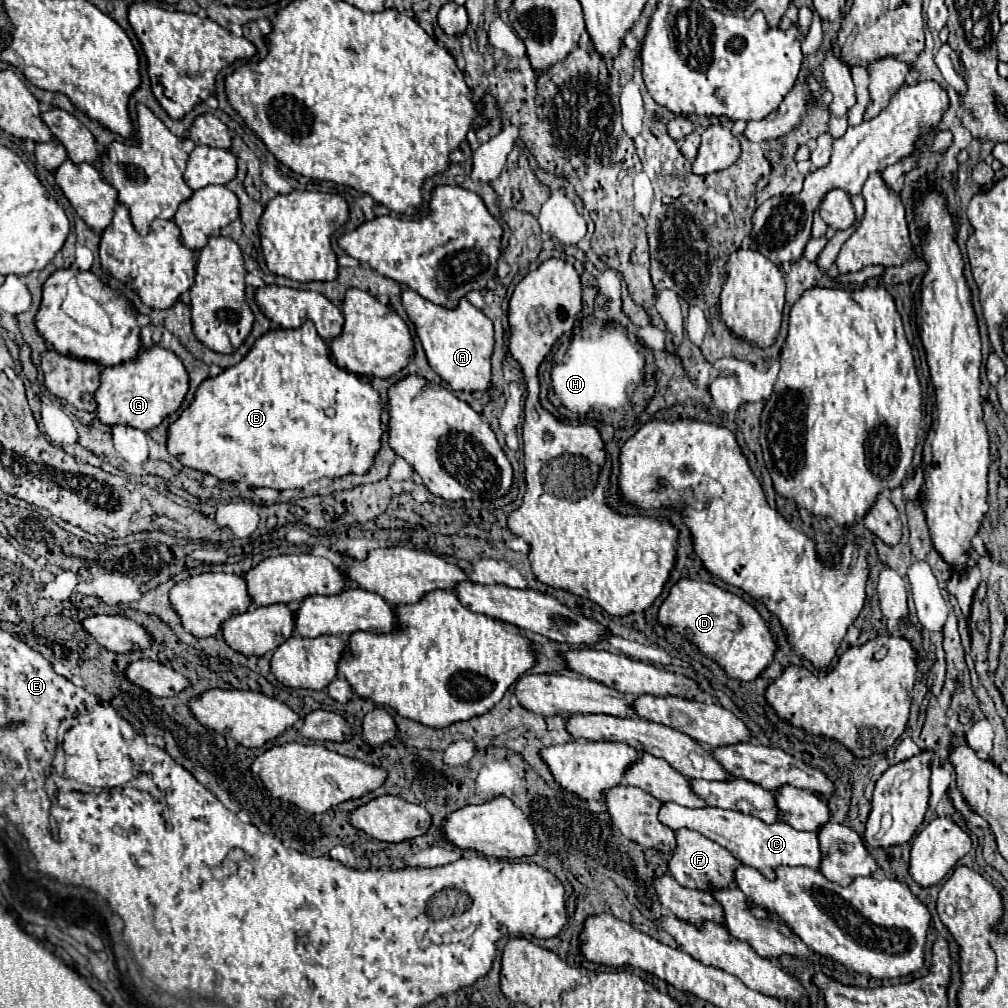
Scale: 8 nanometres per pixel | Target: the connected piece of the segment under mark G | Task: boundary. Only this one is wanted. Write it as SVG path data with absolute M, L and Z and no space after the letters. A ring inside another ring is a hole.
M152 346L140 350L134 360L126 360L118 366L108 366L100 372L100 386L94 394L96 414L102 424L126 424L138 430L156 428L168 414L176 412L188 392L188 372L180 358L162 348Z

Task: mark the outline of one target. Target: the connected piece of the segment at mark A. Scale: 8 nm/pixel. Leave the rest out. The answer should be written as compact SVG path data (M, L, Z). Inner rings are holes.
M402 288L402 306L416 328L430 368L452 386L452 390L484 392L490 388L490 356L494 348L492 322L474 308L466 298L460 298L456 308L436 306L410 288Z

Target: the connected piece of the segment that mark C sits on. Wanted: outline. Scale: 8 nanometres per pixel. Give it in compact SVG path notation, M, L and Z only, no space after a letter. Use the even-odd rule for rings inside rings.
M664 802L660 806L658 814L660 822L666 824L672 830L678 828L690 828L706 836L708 840L724 846L730 854L736 854L742 864L752 866L764 874L764 878L772 880L774 878L774 868L776 866L810 866L818 868L822 852L818 844L818 836L814 832L804 832L804 830L794 830L786 822L774 822L766 824L756 816L736 812L736 810L722 810L714 806L704 806L704 808L688 808L680 806L676 802Z

